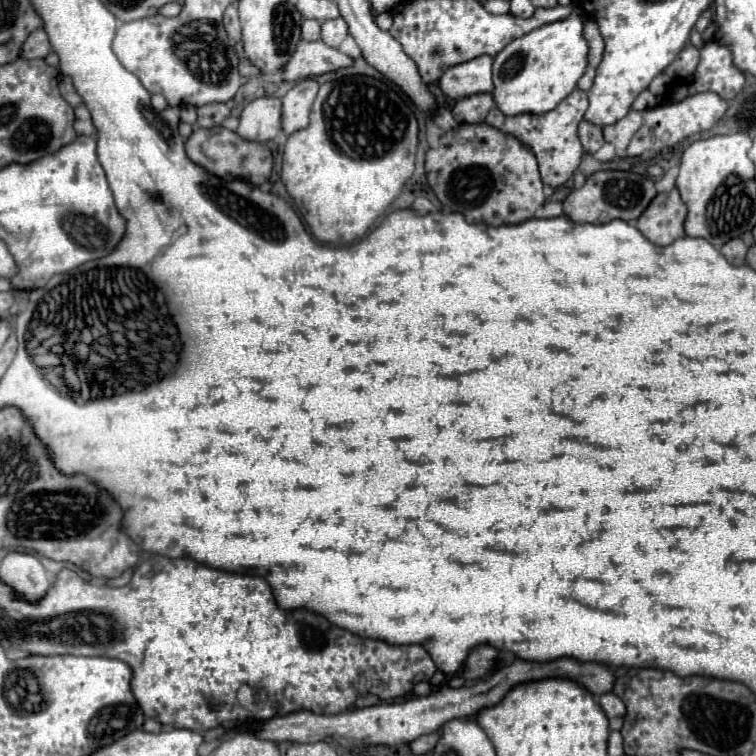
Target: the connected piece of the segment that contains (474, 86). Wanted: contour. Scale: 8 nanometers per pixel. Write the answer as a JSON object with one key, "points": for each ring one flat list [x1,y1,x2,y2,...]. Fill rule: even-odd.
{"points":[[491,56,473,58,471,62,463,62,459,66,449,68,441,76,439,86,453,100,479,94,479,92,491,92,493,90,491,66,493,66]]}

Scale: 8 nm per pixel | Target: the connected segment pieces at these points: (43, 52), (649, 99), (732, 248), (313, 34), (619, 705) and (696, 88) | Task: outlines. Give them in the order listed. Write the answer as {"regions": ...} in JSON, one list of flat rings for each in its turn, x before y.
{"regions":[[[39,28,39,30,35,30,35,32,27,38,27,42,23,44,21,56,23,56,23,58,45,58,49,52,51,52,49,38,47,38,45,30]],[[643,90,637,98,635,98,635,102,633,102,633,110,645,110,645,108,653,108,657,104,657,100,655,100,655,96,649,92,649,90]],[[731,238,721,246,721,254,731,262,731,264,745,264,745,254,747,246,741,238]],[[303,20,301,26,301,38,303,40,317,40,321,34,321,22,319,20]],[[607,692,607,694,599,696,599,704,601,704,601,708,605,710,605,714,609,718,611,730,621,730,621,726,623,726,623,714,625,714,623,700,617,694]],[[717,40,707,42,701,48,701,62,691,78,687,78,687,94,715,92,723,100,733,100,743,88,745,76,731,62,729,48]]]}

